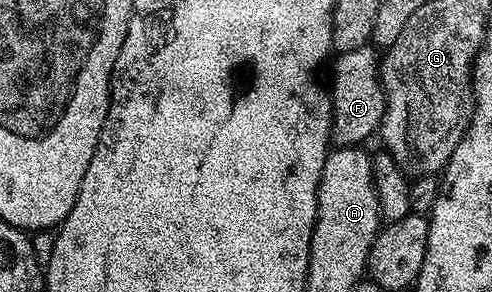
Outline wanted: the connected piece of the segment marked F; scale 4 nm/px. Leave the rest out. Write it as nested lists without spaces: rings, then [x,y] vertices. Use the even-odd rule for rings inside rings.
[[[374,45],[344,50],[334,59],[335,75],[329,85],[331,100],[331,142],[336,147],[362,147],[370,134],[374,135],[383,122],[385,100],[381,81],[381,54]]]

